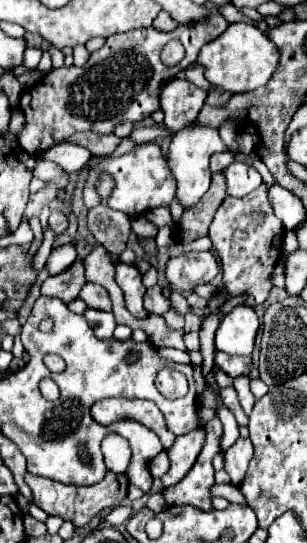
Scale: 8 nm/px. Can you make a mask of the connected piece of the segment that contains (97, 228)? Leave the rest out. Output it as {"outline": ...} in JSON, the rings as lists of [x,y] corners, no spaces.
{"outline":[[[105,202],[91,208],[87,212],[87,228],[89,234],[107,248],[107,252],[111,254],[121,254],[125,250],[125,242],[129,238],[131,232],[131,224],[129,224],[129,216],[109,208]]]}

